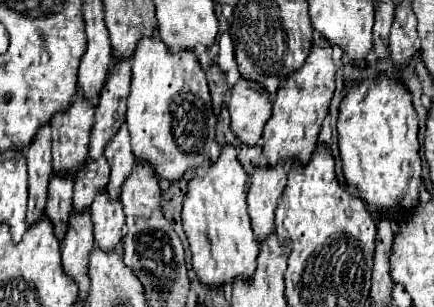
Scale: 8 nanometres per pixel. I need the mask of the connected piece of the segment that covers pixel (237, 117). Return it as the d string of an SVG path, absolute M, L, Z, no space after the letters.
M240 78L230 88L228 112L232 118L232 132L246 144L256 144L262 136L262 128L272 114L272 102L266 88L258 82Z

